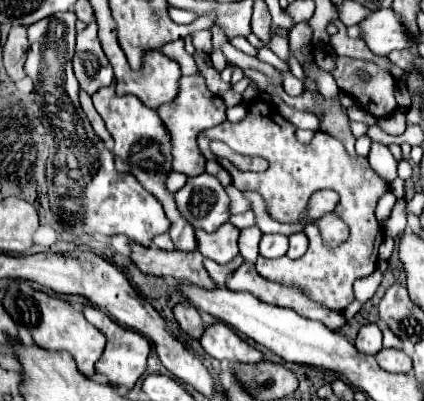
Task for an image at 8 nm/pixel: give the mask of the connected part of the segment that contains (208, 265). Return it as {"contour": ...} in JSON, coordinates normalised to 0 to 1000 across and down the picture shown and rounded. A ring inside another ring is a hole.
{"contour":[[[559,636],[550,651],[540,651],[535,661],[517,661],[517,656],[502,656],[498,646],[479,646],[479,661],[493,681],[493,691],[512,706],[512,716],[531,716],[531,696],[573,656],[568,636]]]}

